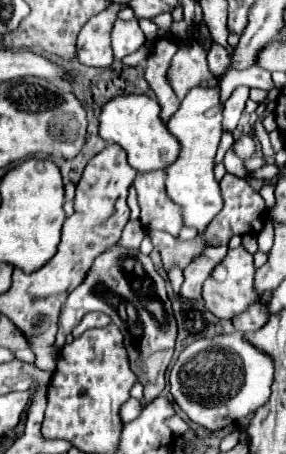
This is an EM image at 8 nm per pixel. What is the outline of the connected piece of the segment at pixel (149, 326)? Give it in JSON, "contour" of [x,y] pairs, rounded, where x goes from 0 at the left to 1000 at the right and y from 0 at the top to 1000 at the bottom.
{"contour":[[[392,542],[322,577],[287,626],[259,643],[245,643],[245,656],[217,674],[196,753],[203,771],[224,758],[217,744],[238,740],[259,718],[273,718],[294,692],[329,683],[378,692],[392,709],[427,727],[441,744],[441,771],[455,780],[455,802],[469,806],[490,846],[503,846],[503,877],[510,885],[538,881],[573,859],[573,819],[608,780],[615,705],[580,652],[580,621],[545,599],[524,564],[469,546]]]}

